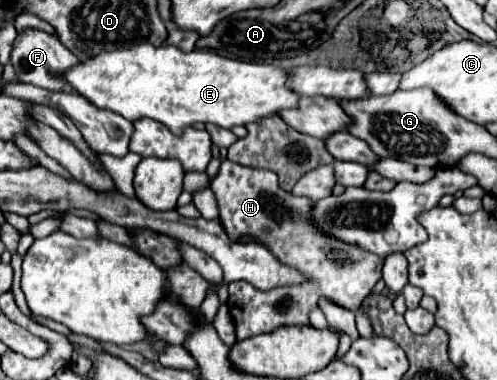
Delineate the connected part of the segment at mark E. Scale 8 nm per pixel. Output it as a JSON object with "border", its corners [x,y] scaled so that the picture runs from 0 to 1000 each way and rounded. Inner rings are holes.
{"border":[[[280,116],[235,137],[203,137],[199,147],[179,153],[179,163],[163,163],[139,179],[127,205],[195,284],[235,295],[264,321],[296,305],[332,326],[352,353],[396,321],[425,321],[445,337],[493,332],[505,321],[521,321],[525,311],[549,305],[573,284],[598,284],[602,274],[602,253],[577,232],[581,189],[569,179],[545,168],[465,158],[425,132],[364,137],[352,121],[308,126],[304,116]]]}

